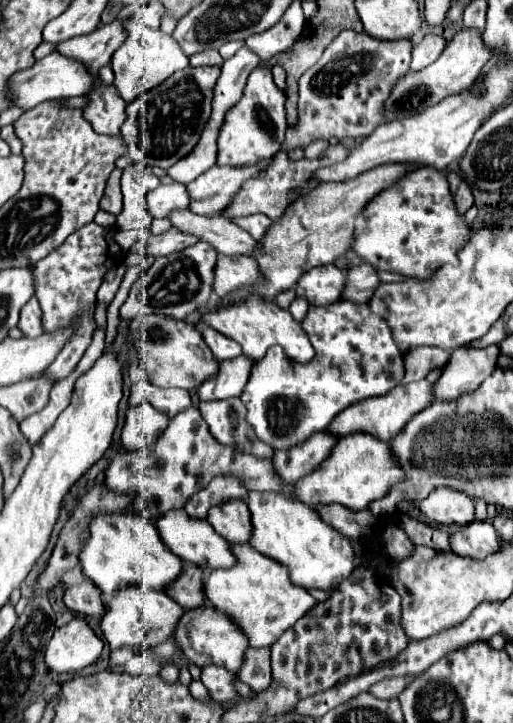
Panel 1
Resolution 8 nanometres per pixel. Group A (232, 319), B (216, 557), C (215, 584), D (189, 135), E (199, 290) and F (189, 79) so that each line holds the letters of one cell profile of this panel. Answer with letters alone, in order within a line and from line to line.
A
B
C
D F
E

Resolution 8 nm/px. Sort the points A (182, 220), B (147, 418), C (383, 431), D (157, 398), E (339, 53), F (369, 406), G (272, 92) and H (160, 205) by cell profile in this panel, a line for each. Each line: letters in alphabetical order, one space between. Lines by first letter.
A
B
C F
D
E
G
H

